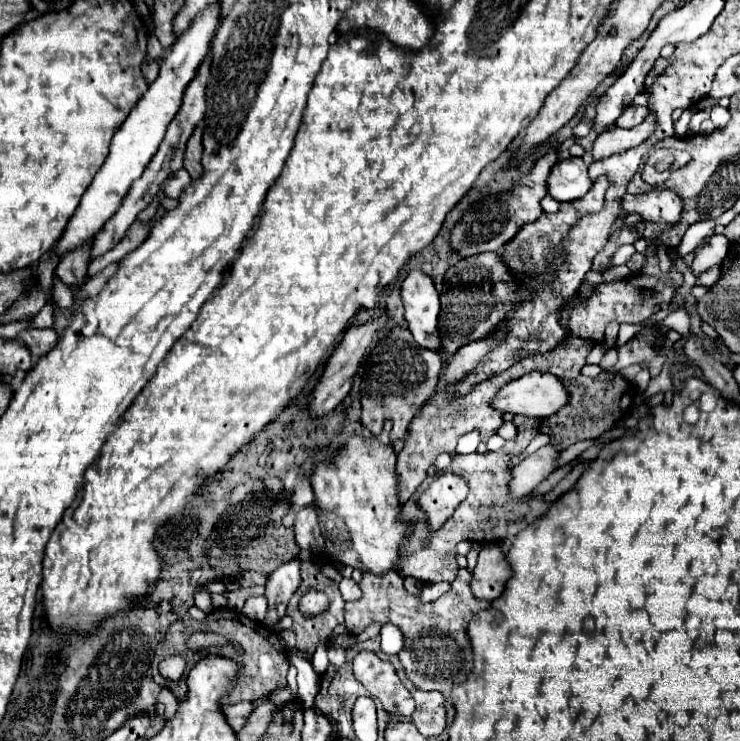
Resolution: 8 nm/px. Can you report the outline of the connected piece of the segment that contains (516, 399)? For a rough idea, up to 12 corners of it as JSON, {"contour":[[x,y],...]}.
{"contour":[[531,372],[509,382],[493,406],[549,418],[569,404],[553,374]]}

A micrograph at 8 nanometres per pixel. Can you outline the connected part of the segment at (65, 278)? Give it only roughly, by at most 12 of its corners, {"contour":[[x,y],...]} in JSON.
{"contour":[[91,242],[65,254],[55,276],[69,288],[87,280]]}

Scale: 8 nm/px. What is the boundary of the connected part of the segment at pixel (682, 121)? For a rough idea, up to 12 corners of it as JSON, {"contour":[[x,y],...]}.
{"contour":[[696,110],[683,111],[674,123],[675,137],[685,136],[690,119]]}

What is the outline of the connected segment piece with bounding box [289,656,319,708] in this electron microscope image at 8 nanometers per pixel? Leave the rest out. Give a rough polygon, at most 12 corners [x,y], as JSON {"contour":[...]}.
{"contour":[[289,656],[297,666],[299,702],[311,708],[319,692],[319,676],[313,666]]}

